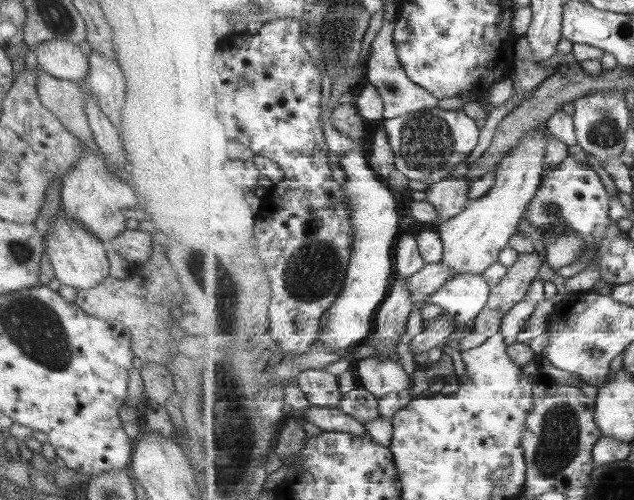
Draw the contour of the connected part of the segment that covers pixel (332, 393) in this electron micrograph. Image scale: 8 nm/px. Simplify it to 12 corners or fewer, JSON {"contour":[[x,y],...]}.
{"contour":[[306,369],[297,385],[313,405],[340,408],[338,376]]}

